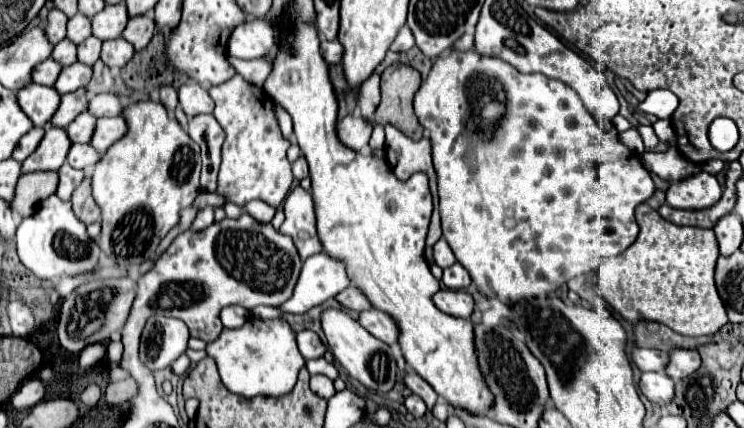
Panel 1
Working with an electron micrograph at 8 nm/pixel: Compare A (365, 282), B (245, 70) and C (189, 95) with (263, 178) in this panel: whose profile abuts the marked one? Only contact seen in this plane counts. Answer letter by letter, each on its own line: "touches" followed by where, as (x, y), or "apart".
A: touches (267, 94)
B: touches (248, 81)
C: touches (211, 98)

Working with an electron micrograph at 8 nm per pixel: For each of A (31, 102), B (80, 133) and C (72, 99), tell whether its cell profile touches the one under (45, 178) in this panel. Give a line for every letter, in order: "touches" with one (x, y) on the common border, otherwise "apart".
A: apart
B: apart
C: apart

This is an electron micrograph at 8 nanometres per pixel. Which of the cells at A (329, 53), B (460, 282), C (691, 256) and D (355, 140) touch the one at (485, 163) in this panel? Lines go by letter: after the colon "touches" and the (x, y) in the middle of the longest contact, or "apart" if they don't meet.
A: apart
B: touches (466, 271)
C: touches (636, 234)
D: apart

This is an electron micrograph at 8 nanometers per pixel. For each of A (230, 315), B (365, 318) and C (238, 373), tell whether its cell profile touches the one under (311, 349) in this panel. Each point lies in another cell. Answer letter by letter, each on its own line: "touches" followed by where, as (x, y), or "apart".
A: apart
B: apart
C: touches (298, 348)

